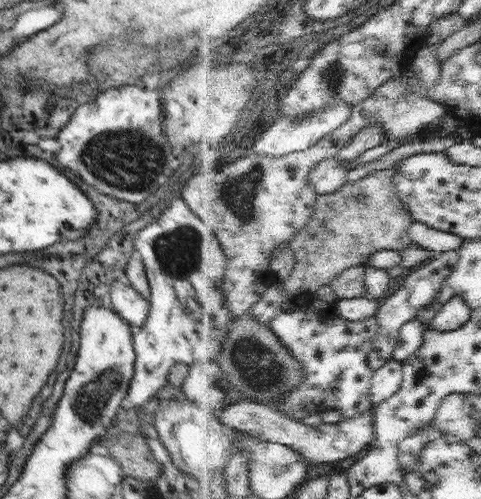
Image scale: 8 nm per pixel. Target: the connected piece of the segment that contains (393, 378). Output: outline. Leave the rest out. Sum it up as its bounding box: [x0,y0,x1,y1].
[372,357,404,405]

